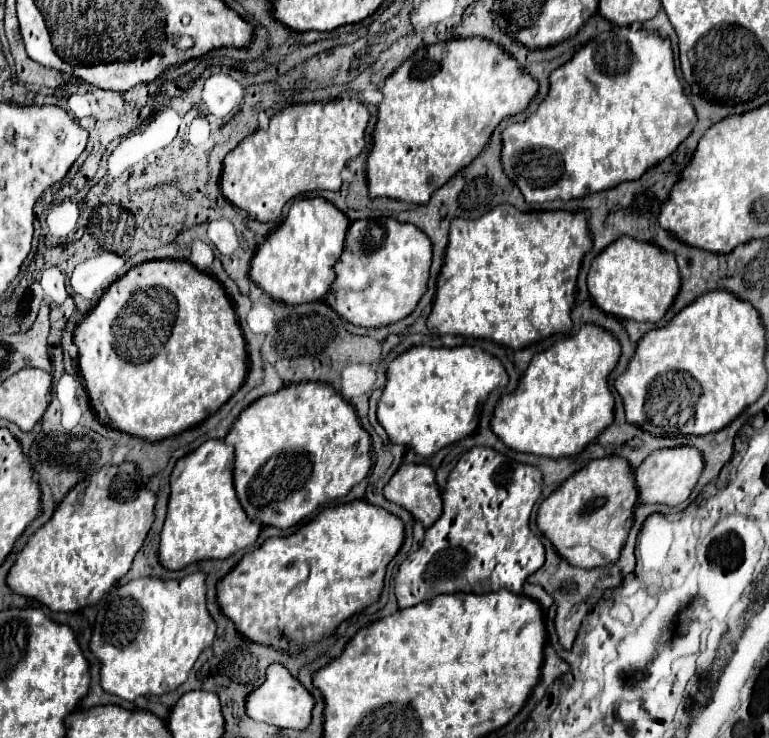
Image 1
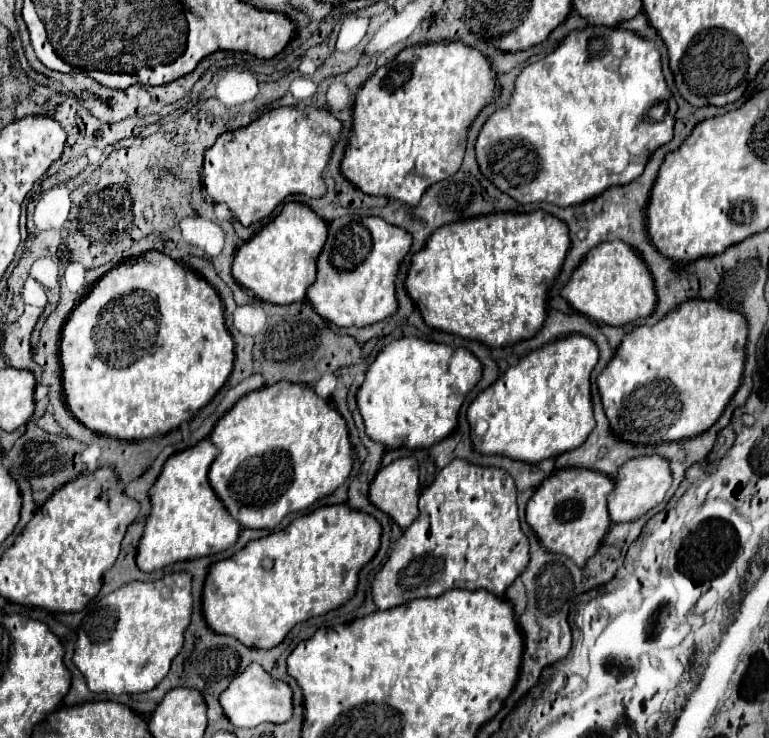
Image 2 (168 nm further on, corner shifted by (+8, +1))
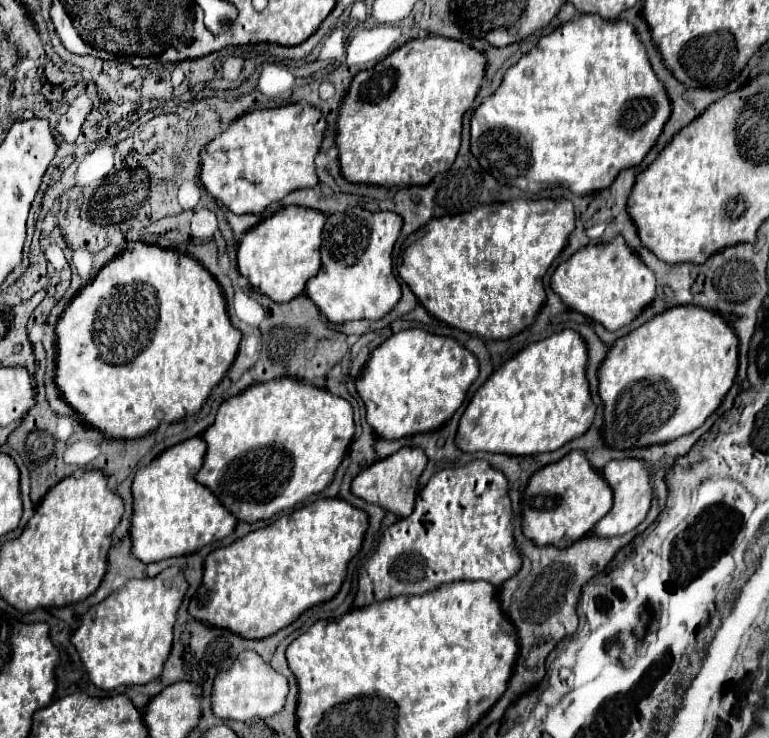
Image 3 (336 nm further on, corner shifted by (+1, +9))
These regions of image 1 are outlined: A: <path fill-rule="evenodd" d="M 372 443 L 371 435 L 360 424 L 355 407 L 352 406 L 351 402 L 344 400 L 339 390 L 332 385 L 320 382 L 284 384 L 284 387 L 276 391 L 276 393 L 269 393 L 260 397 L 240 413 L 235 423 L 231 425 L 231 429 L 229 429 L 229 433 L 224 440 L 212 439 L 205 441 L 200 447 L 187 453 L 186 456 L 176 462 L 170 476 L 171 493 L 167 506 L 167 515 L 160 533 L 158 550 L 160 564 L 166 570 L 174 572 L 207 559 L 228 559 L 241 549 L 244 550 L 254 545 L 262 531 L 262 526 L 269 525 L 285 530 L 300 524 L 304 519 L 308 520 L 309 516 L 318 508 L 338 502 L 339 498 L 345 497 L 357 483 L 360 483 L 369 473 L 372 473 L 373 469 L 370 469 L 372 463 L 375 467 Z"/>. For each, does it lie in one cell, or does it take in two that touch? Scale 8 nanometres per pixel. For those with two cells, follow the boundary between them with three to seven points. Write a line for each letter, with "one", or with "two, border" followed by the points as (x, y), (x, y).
A: two, border (222, 440), (228, 442), (234, 450), (233, 487), (239, 504), (262, 525)

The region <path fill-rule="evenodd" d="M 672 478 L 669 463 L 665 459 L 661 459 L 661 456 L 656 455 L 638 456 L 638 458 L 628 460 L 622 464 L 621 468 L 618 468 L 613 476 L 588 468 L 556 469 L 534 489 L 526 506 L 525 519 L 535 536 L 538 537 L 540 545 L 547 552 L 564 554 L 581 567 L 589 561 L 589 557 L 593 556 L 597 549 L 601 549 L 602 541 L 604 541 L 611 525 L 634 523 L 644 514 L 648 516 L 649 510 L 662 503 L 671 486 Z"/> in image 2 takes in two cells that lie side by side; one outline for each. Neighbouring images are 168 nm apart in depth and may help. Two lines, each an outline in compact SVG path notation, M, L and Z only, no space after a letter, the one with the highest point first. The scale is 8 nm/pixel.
M638 456L622 464L621 468L612 476L614 486L609 494L610 521L614 524L634 523L641 516L650 513L649 510L664 501L672 482L672 471L669 463L661 456Z
M578 467L556 469L553 474L547 476L543 483L540 483L534 489L525 510L526 522L530 525L530 529L534 531L535 536L538 537L540 545L547 552L564 554L564 556L573 560L577 566L581 567L589 561L589 557L593 556L597 549L601 549L602 541L604 541L608 530L611 528L609 494L612 493L613 486L612 476L597 472L597 470Z

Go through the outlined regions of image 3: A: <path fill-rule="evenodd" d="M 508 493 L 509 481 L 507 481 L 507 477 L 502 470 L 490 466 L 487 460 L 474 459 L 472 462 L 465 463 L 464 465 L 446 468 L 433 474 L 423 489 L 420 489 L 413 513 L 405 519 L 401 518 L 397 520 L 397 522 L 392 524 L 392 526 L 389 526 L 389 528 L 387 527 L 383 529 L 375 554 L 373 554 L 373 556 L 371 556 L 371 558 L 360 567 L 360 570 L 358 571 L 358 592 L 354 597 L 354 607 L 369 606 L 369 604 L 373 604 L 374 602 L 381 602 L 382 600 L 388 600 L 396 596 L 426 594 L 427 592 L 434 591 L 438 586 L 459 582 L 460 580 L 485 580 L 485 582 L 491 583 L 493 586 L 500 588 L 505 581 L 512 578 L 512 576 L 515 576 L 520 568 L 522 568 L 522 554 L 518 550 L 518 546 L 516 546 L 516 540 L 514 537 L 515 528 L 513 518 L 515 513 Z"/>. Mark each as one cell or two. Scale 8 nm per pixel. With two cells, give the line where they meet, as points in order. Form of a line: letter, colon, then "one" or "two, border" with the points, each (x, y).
A: one

